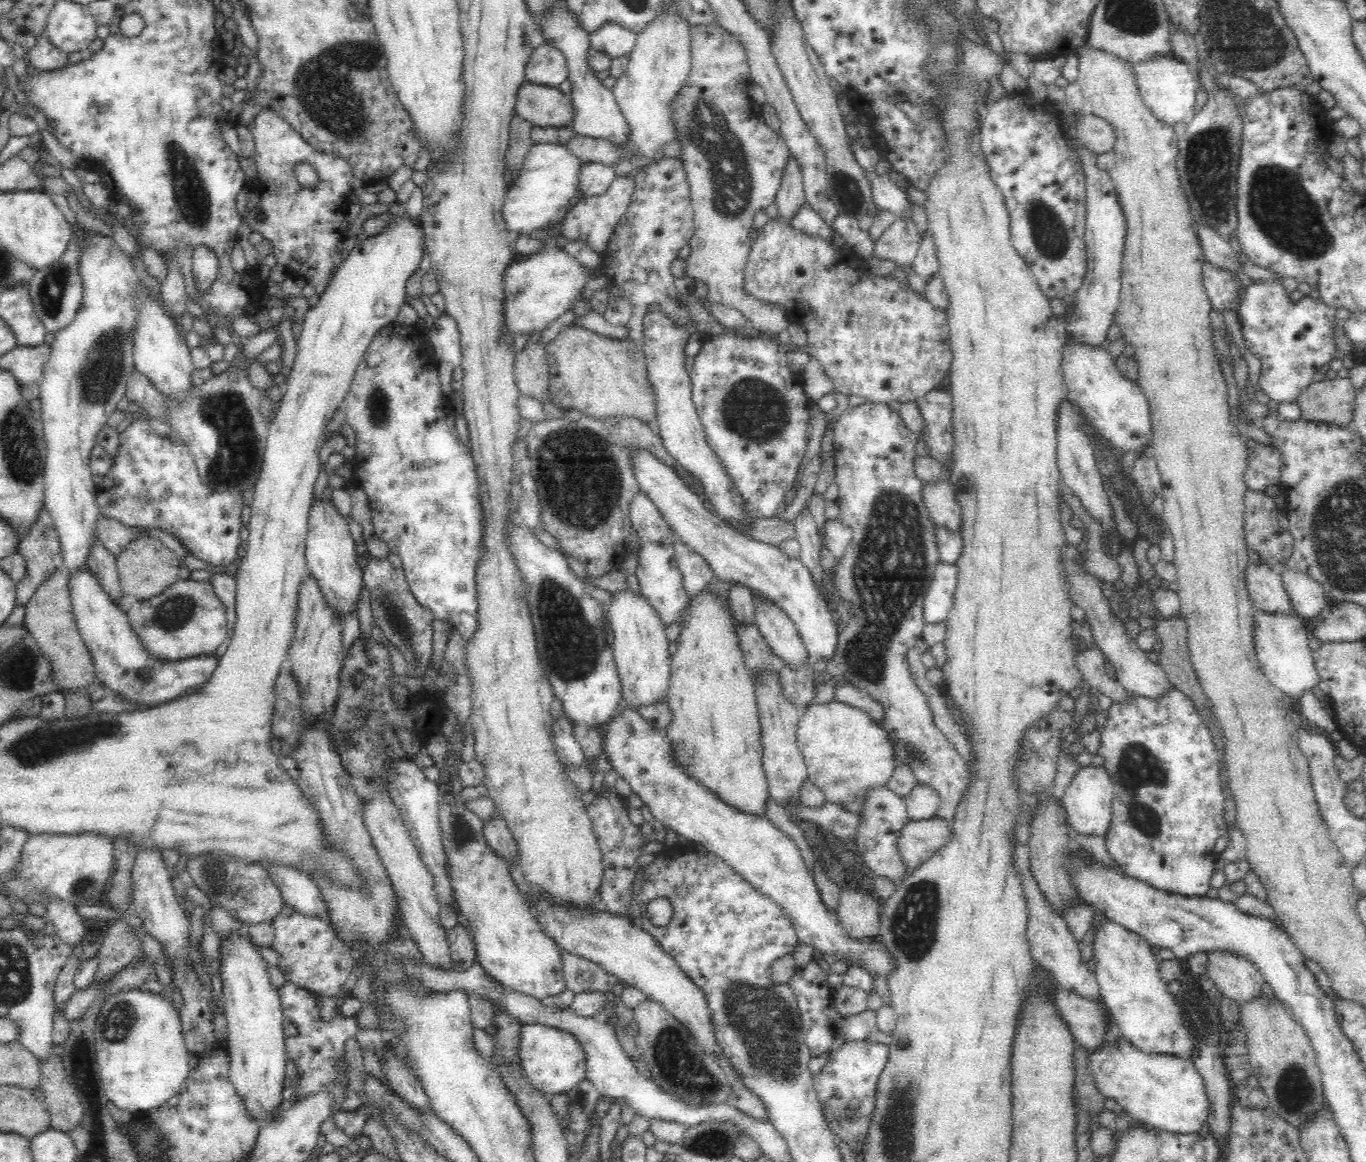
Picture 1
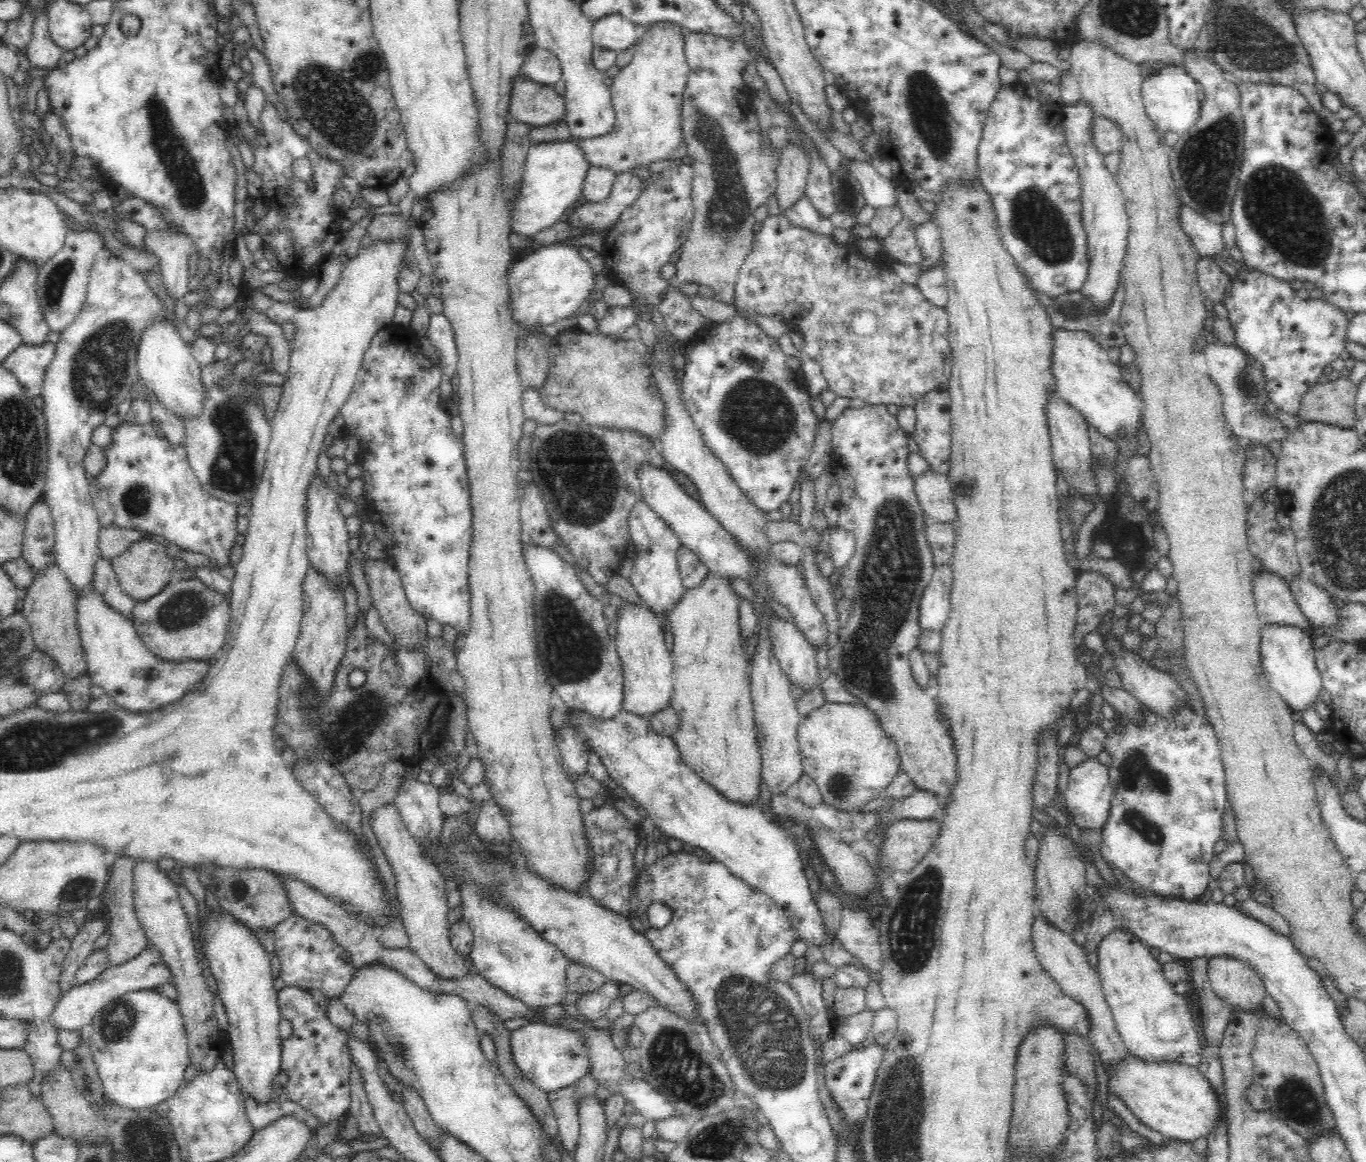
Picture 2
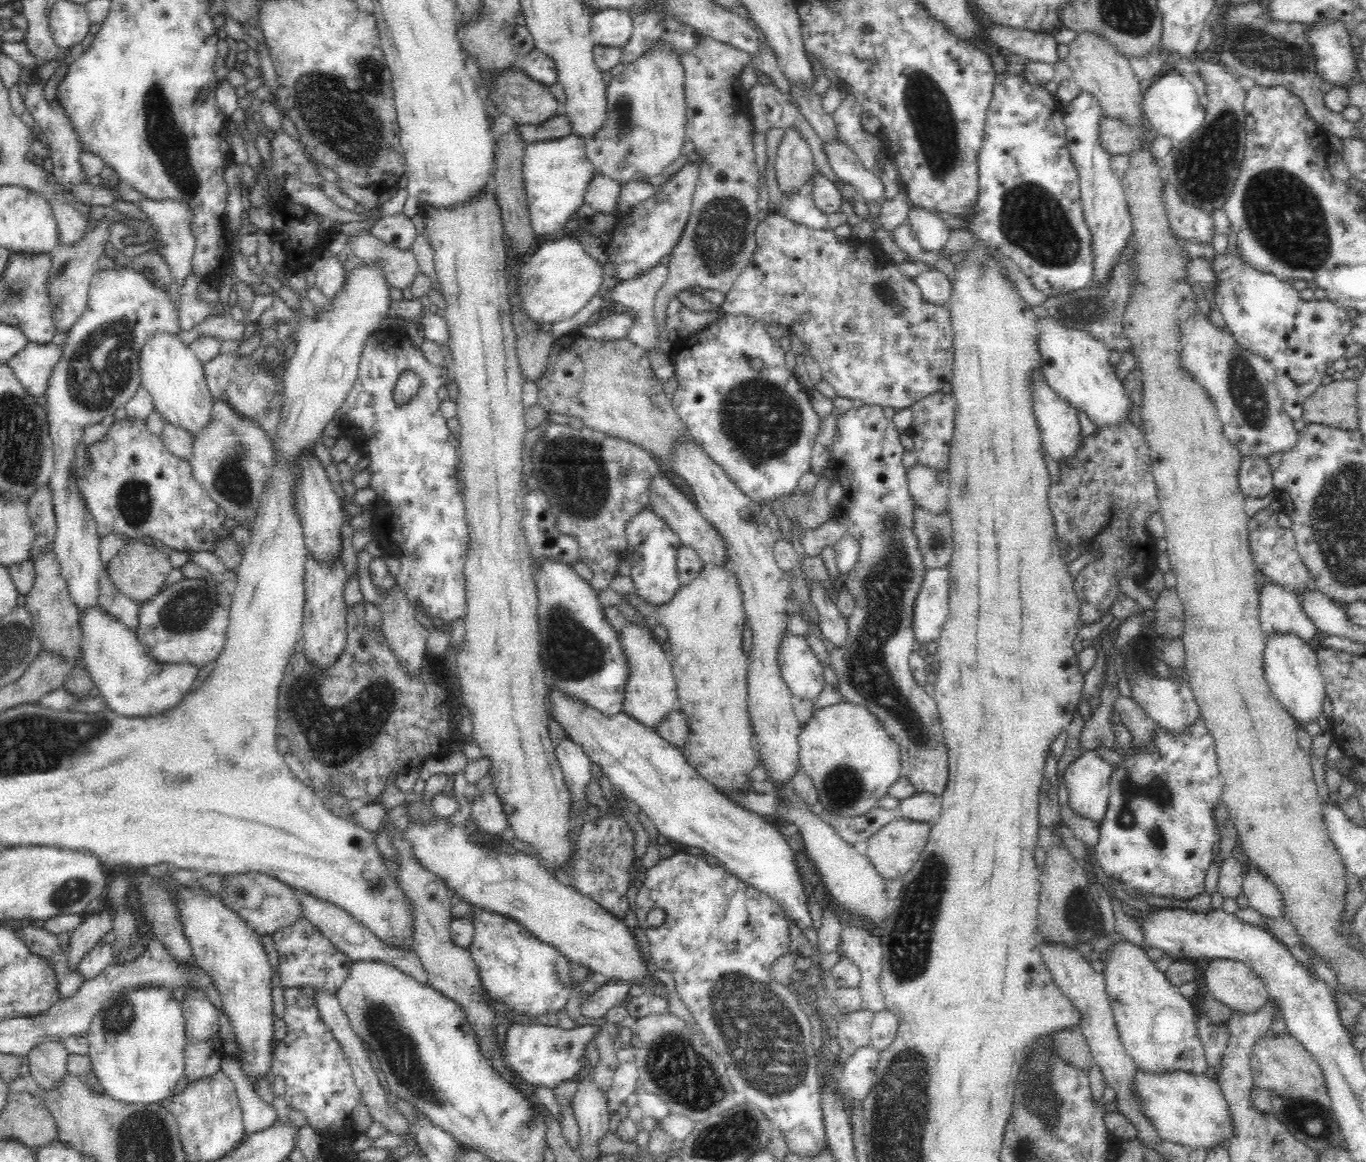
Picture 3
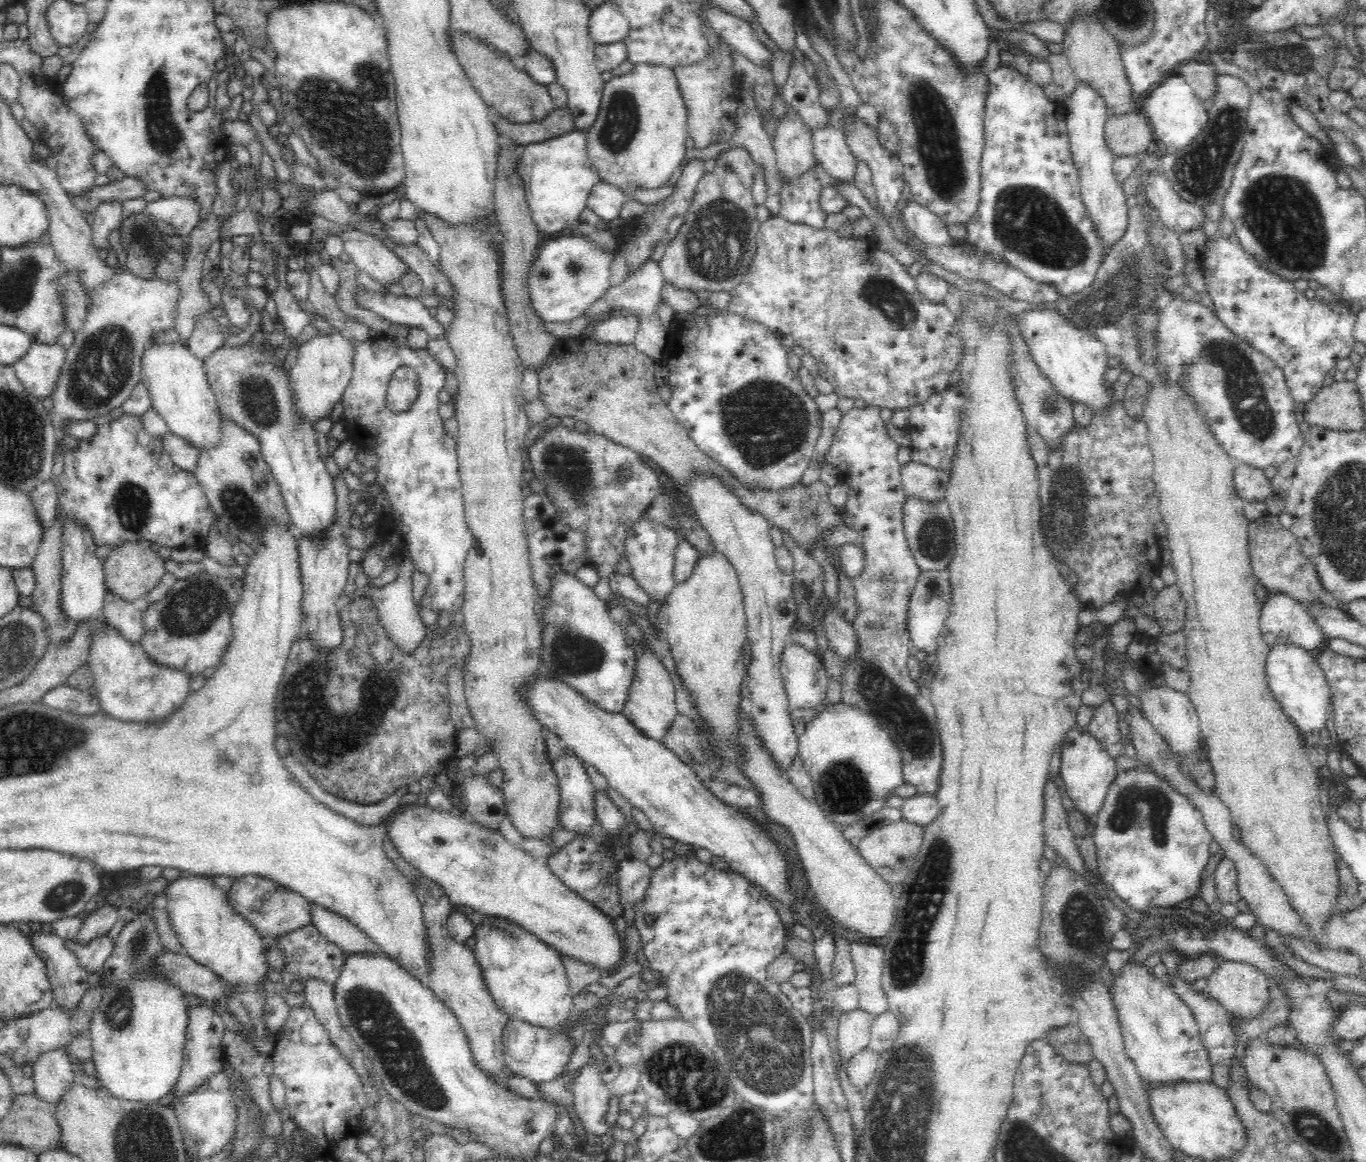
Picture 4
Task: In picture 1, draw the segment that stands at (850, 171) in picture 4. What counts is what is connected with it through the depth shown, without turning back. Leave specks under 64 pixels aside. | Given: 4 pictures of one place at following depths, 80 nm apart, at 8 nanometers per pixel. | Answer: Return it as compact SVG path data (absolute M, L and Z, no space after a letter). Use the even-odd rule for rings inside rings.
M874 170L867 172L870 188L872 188L873 202L878 209L891 210L897 218L910 219L910 204L906 193L903 192L887 174L878 175Z

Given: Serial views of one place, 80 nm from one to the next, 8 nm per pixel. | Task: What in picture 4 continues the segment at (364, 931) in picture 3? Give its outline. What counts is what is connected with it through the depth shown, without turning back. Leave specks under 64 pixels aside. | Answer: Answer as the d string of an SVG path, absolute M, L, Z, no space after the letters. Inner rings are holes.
M311 904L311 915L312 923L322 936L337 944L345 954L380 953L380 947L352 921L316 904Z

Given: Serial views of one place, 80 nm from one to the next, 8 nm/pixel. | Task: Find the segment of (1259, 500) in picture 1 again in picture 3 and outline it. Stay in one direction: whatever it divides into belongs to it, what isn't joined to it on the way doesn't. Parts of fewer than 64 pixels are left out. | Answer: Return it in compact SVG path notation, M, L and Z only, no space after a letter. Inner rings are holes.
M1269 509L1255 513L1249 518L1249 549L1255 570L1260 571L1270 583L1282 585L1300 596L1312 588L1311 574L1296 550L1295 536L1290 529L1280 527L1276 513Z

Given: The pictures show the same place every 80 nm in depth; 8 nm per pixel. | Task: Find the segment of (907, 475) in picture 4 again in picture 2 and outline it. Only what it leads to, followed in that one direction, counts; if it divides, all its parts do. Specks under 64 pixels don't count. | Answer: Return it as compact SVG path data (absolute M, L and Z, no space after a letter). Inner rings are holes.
M926 470L913 476L914 494L923 512L936 522L954 522L956 507L952 502L950 479L946 474Z

